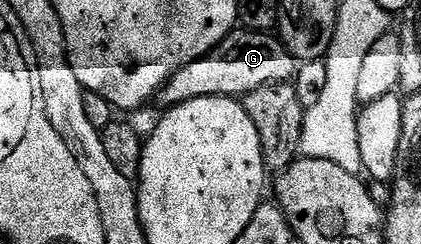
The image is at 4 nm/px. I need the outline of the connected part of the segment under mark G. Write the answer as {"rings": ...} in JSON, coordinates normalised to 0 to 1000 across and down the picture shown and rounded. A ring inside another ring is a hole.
{"rings":[[[558,127],[553,135],[544,135],[544,143],[539,143],[532,164],[527,164],[508,205],[504,205],[504,213],[485,221],[475,242],[466,242],[437,275],[428,275],[428,291],[418,291],[411,307],[406,307],[406,316],[401,316],[397,332],[385,344],[385,365],[375,377],[375,393],[371,402],[371,430],[378,430],[378,451],[392,455],[397,447],[411,447],[416,430],[425,430],[428,422],[447,422],[456,406],[485,406],[487,398],[553,398],[558,406],[575,406],[582,402],[587,381],[608,373],[629,348],[675,348],[696,336],[708,299],[710,270],[710,254],[698,242],[696,225],[689,221],[686,205],[679,201],[679,189],[670,180],[667,164],[663,164],[658,148],[644,143],[641,135]]]}

